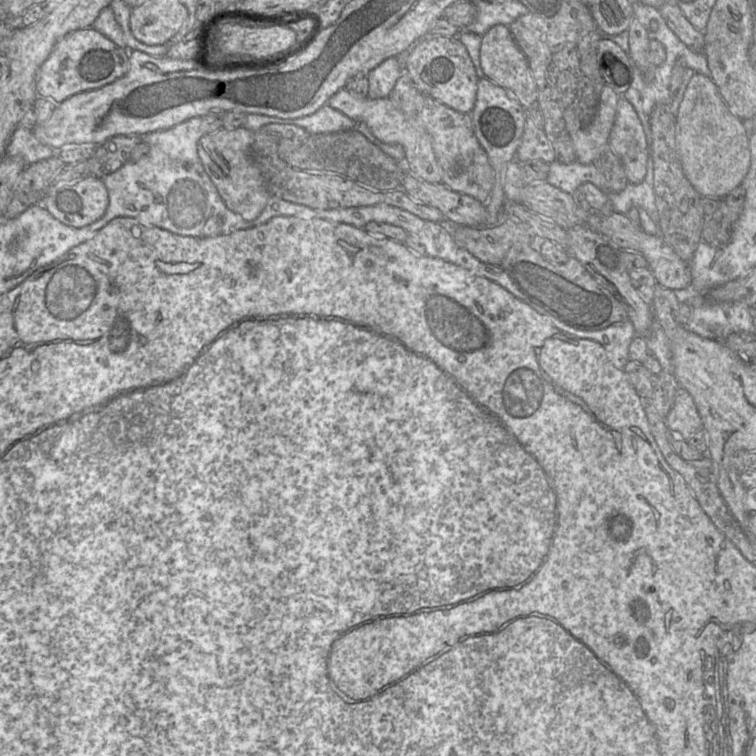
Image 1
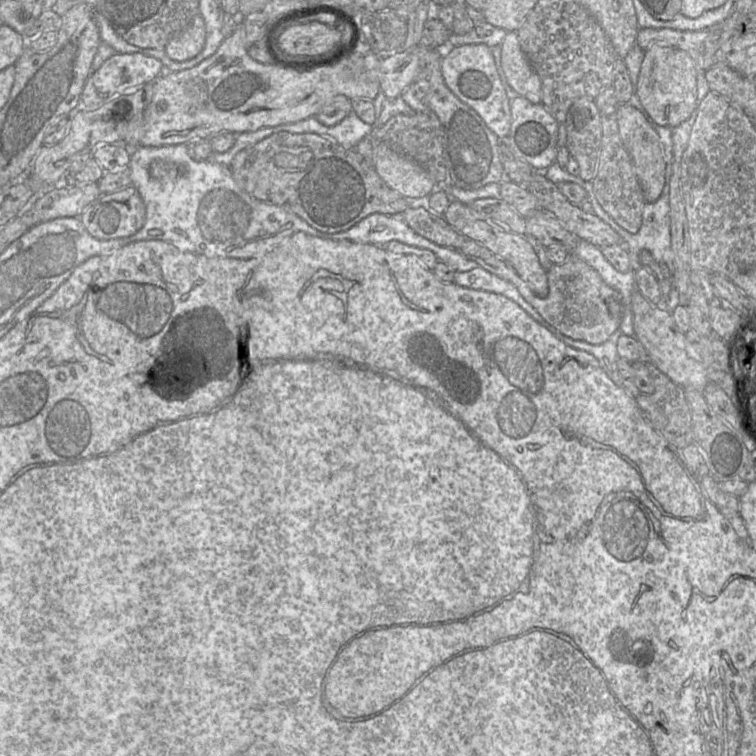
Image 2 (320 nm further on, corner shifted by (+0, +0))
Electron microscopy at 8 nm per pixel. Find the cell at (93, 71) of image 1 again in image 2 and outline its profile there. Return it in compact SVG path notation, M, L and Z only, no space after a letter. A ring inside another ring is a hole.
M115 53L88 77L80 97L80 111L96 110L115 96L134 92L144 84L151 83L163 68L158 59L141 53Z

